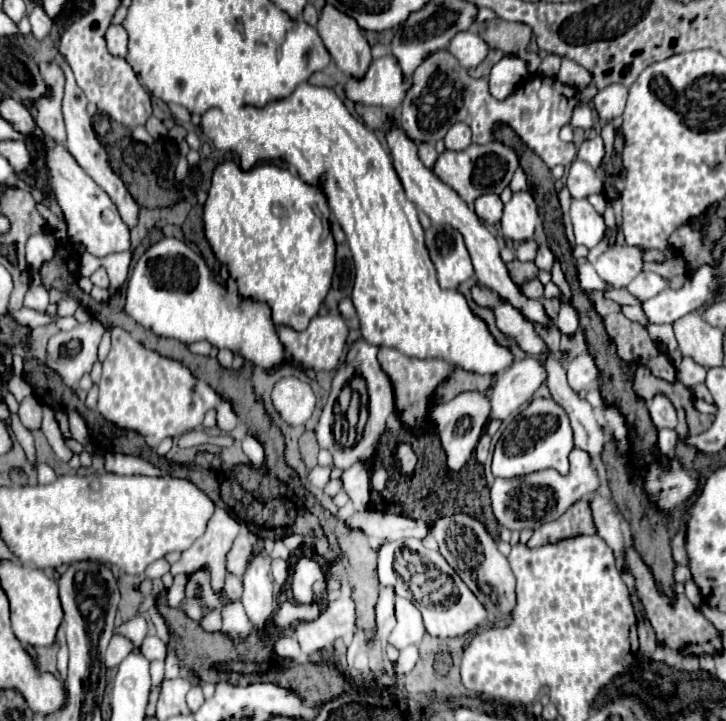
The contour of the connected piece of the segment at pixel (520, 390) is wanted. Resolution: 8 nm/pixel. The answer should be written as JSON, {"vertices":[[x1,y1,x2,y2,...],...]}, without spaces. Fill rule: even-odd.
{"vertices":[[526,356,506,368,496,384,490,398,492,418,505,421,508,415,521,411,532,400,538,386,546,380,546,368,538,364,534,356]]}

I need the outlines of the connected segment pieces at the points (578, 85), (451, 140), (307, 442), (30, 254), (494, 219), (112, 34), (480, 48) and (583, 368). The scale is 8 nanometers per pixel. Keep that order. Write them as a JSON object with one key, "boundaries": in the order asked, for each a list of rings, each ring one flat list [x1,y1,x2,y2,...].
{"boundaries":[[[562,58,562,68,560,68,556,78,562,84,568,84,568,86,572,86,576,90,582,90,588,84,592,84,592,74,586,68,582,68,578,62,570,60,570,58]],[[462,122,454,124,448,130,448,134,444,138,444,144,446,144,448,150,456,150,456,152,468,148,472,144,472,140,470,140,470,128,466,124,462,124]],[[308,430,302,438,300,438,300,454,302,454,302,460,308,468,316,466,316,456,318,456,318,442,316,442,316,436,312,430]],[[34,234,26,244,26,260,32,270,38,270,44,262,48,262,55,254,56,240,50,234]],[[484,194,476,200,474,210,476,210,478,218,482,218,486,224,494,226,502,218,502,200,496,194]],[[110,26,106,30,106,46,108,46,108,52,112,56,125,57,128,52,128,34,124,32,122,26]],[[468,30,468,32,456,34,450,40,448,52,460,62,460,66,474,68,474,66,478,66,486,58,488,44,484,44,484,40,480,40,480,36,476,32]],[[588,352,580,354,578,358,568,362,566,374,568,374,568,384,574,392,580,392,588,386,594,386,598,382,598,376,600,376,600,372,598,372,598,368]]]}

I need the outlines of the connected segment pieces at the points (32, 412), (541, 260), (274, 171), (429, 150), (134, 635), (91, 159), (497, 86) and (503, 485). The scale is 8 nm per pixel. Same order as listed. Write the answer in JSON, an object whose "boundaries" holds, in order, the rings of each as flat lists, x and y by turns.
{"boundaries":[[[26,396,26,398,20,402,18,416,20,416,22,424,24,424,28,430,36,430,36,428,40,428,40,424,42,424,42,406,40,406,32,396]],[[542,246,540,250,538,250,538,256,536,256,536,266,540,268,540,270,552,270,552,264,554,264,554,254,550,252,550,248,546,248,546,246]],[[228,160,216,166,212,184,204,204,204,236,214,256,228,268,236,280,242,298,266,302,272,310,272,322,276,326,290,326,304,330,308,322,318,314,334,274,336,242,330,232,330,208,326,194,320,186,306,184,300,176,274,164,262,162,250,170,242,170,236,162]],[[418,144,418,156,420,156,420,160,424,162,424,166,426,166,428,170,432,170,434,164,436,164,438,152,434,150,432,144]],[[134,616,132,620,128,620,128,622,124,622,122,626,118,626,114,632,118,632,118,634,130,638,136,646,140,646,142,640,146,638,146,630,148,630,146,620,144,620,142,616]],[[62,58,60,60,60,66,62,66,62,72,64,72,64,78,66,78,66,86,64,86,64,100,62,100,62,112,64,112,64,122,66,122,66,132,68,132,68,142,66,142,66,148,68,152,76,158,76,162,88,172,88,176,112,198,112,202,116,204,118,212,120,212,120,218,132,228,138,220,138,204,132,200,132,196,128,194,128,190,124,188,122,180,112,172,110,164,108,164,108,158,106,158,106,150,104,146,98,142,94,130,92,130,92,120,86,112,86,96,84,92,78,88,76,80,74,80,74,74,70,70,70,66,66,64,66,60]],[[506,54,490,70,490,94,498,100,504,100,512,92,516,92,516,88,520,88,524,78,528,76,532,76,532,72,528,70,528,62,518,58,516,54]],[[572,448,568,462,570,462,568,474,558,474,556,470,546,468,546,470,526,474,522,478,510,478,510,480,496,478,496,482,490,488,490,498,492,498,492,510,498,524,508,528,510,532,524,530,524,528,536,530,542,524,560,518,572,504,590,498,600,490,600,486,604,486,604,480,600,478,588,452,580,448]]]}

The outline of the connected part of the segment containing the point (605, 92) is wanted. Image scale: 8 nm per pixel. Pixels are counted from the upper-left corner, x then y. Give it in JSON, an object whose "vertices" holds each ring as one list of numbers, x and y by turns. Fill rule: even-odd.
{"vertices":[[610,84,598,90,592,98,592,104,602,120,614,120,624,112,624,100,628,98,628,88,622,84]]}

